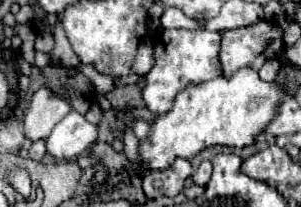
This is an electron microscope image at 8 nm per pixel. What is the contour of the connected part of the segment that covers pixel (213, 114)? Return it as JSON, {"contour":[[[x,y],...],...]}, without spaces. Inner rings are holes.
{"contour":[[[243,67],[243,69],[239,69],[237,73],[233,73],[231,77],[219,75],[217,79],[211,79],[211,81],[205,81],[205,83],[199,83],[199,85],[191,83],[189,87],[185,87],[185,89],[183,89],[183,91],[175,97],[175,105],[173,105],[173,109],[171,109],[169,113],[165,113],[165,115],[159,115],[159,117],[155,119],[155,123],[151,125],[151,133],[149,133],[147,143],[141,143],[141,147],[139,147],[139,159],[141,159],[141,165],[135,169],[135,175],[131,175],[131,179],[133,179],[133,177],[137,177],[141,169],[165,169],[165,167],[173,165],[173,161],[175,161],[177,157],[191,159],[191,157],[195,157],[201,149],[211,147],[211,145],[227,145],[227,147],[239,147],[239,149],[253,145],[253,143],[257,141],[257,137],[265,131],[265,127],[269,127],[269,123],[275,119],[275,115],[277,115],[277,107],[279,107],[279,103],[281,103],[281,99],[283,99],[283,97],[285,97],[285,87],[283,87],[281,83],[277,83],[277,81],[263,81],[263,79],[259,77],[259,73],[257,73],[257,71],[253,71],[251,67]]]}

